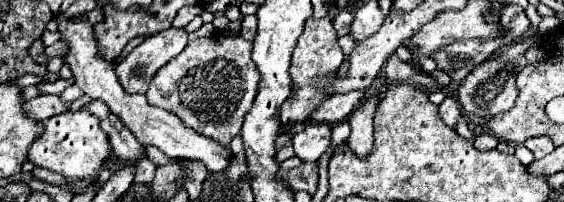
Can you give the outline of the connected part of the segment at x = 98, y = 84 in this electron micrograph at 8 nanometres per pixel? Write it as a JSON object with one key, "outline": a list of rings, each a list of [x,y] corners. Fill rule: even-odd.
{"outline":[[[62,20],[58,24],[58,32],[60,32],[60,42],[68,44],[68,52],[62,56],[62,60],[70,66],[70,70],[74,74],[74,84],[90,98],[106,102],[110,106],[110,110],[132,130],[132,134],[136,134],[136,138],[142,144],[152,144],[152,146],[160,148],[170,158],[200,160],[212,172],[222,172],[228,166],[230,154],[218,142],[212,142],[210,138],[204,138],[202,134],[194,132],[192,128],[186,128],[180,122],[180,118],[176,118],[176,114],[166,112],[166,110],[156,108],[156,106],[150,106],[146,96],[128,94],[122,88],[120,80],[114,74],[114,62],[108,62],[100,56],[100,48],[98,48],[98,42],[94,38],[92,24],[88,24],[86,20],[80,20],[80,22]]]}

